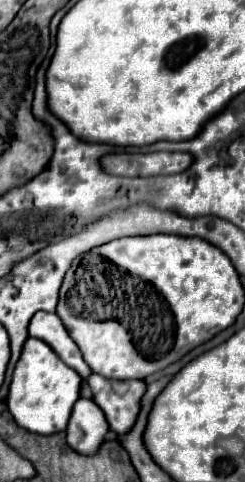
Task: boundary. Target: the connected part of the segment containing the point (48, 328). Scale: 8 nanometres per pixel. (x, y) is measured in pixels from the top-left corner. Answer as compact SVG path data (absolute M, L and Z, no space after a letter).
M47 311L35 313L31 319L31 325L29 325L29 335L45 341L61 357L61 361L65 361L71 369L75 369L83 379L87 379L91 375L91 369L83 361L77 343L69 337L69 333L67 333L65 325L61 323L61 319L57 317L57 313L47 313Z

